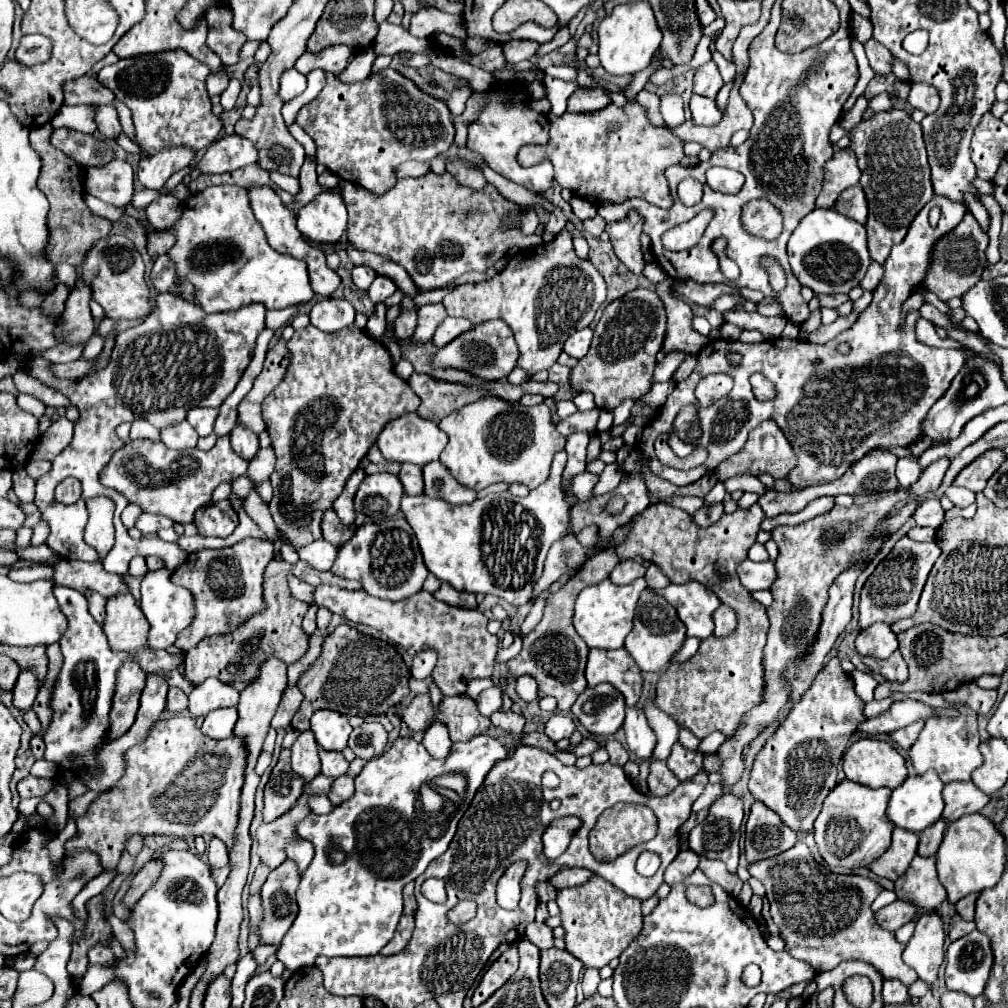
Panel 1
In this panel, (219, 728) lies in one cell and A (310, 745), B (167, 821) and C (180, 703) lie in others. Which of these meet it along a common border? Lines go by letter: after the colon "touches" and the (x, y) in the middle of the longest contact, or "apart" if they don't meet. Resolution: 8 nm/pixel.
A: apart
B: touches (212, 737)
C: apart

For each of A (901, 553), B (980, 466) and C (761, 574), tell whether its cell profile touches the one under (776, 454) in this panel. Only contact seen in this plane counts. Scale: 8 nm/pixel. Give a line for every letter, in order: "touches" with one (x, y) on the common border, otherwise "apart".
A: apart
B: apart
C: apart

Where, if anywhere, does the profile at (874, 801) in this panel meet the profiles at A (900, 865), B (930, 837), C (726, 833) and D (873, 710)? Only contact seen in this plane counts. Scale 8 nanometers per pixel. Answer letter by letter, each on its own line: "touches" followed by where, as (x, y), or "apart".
A: touches (886, 849)
B: apart
C: apart
D: apart

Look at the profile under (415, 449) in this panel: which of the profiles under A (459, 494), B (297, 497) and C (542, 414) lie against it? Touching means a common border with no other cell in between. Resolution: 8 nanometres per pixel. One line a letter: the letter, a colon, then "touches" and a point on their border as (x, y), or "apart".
A: touches (430, 461)
B: touches (391, 421)
C: touches (446, 436)

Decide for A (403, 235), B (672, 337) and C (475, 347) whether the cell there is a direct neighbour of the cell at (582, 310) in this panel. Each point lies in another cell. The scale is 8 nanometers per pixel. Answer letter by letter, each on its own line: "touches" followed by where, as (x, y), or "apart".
A: touches (531, 246)
B: apart
C: touches (511, 331)

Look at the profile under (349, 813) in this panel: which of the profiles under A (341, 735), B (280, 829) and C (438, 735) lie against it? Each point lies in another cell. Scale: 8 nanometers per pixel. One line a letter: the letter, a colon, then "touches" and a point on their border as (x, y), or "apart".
A: apart
B: touches (296, 823)
C: touches (435, 757)

